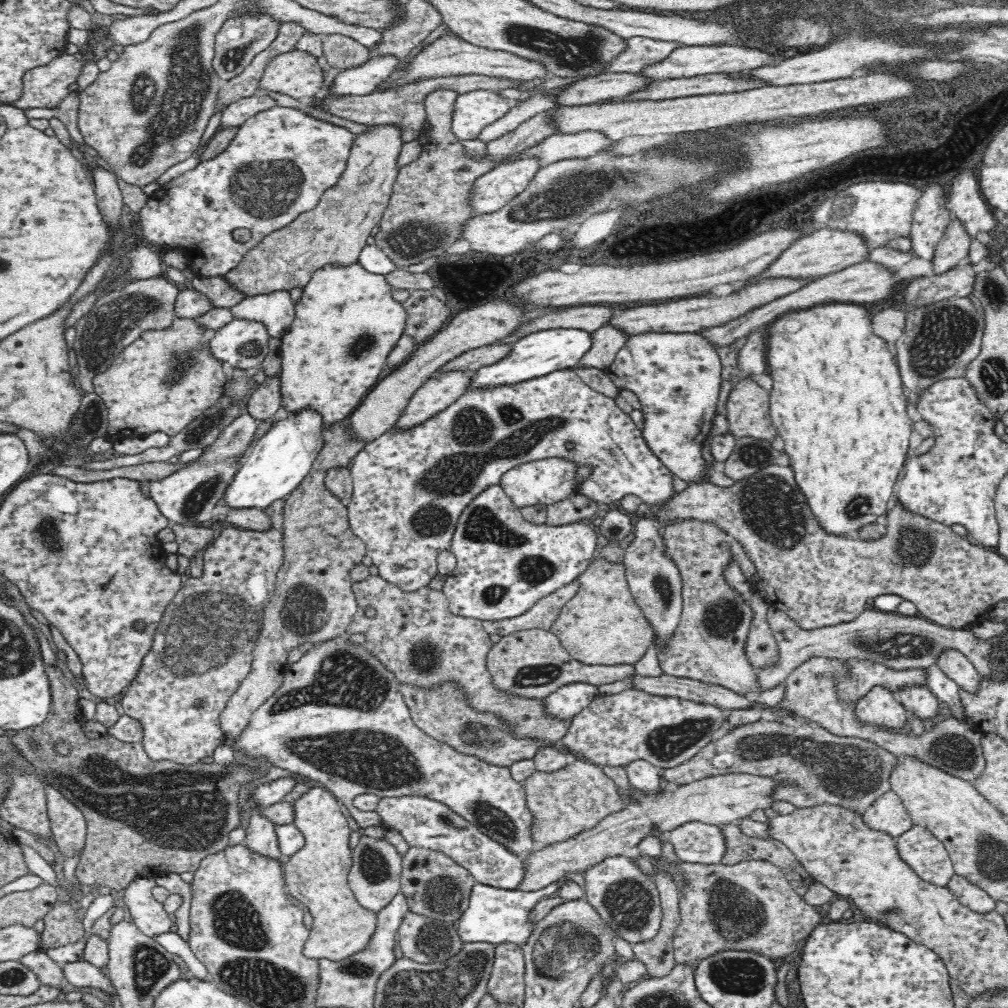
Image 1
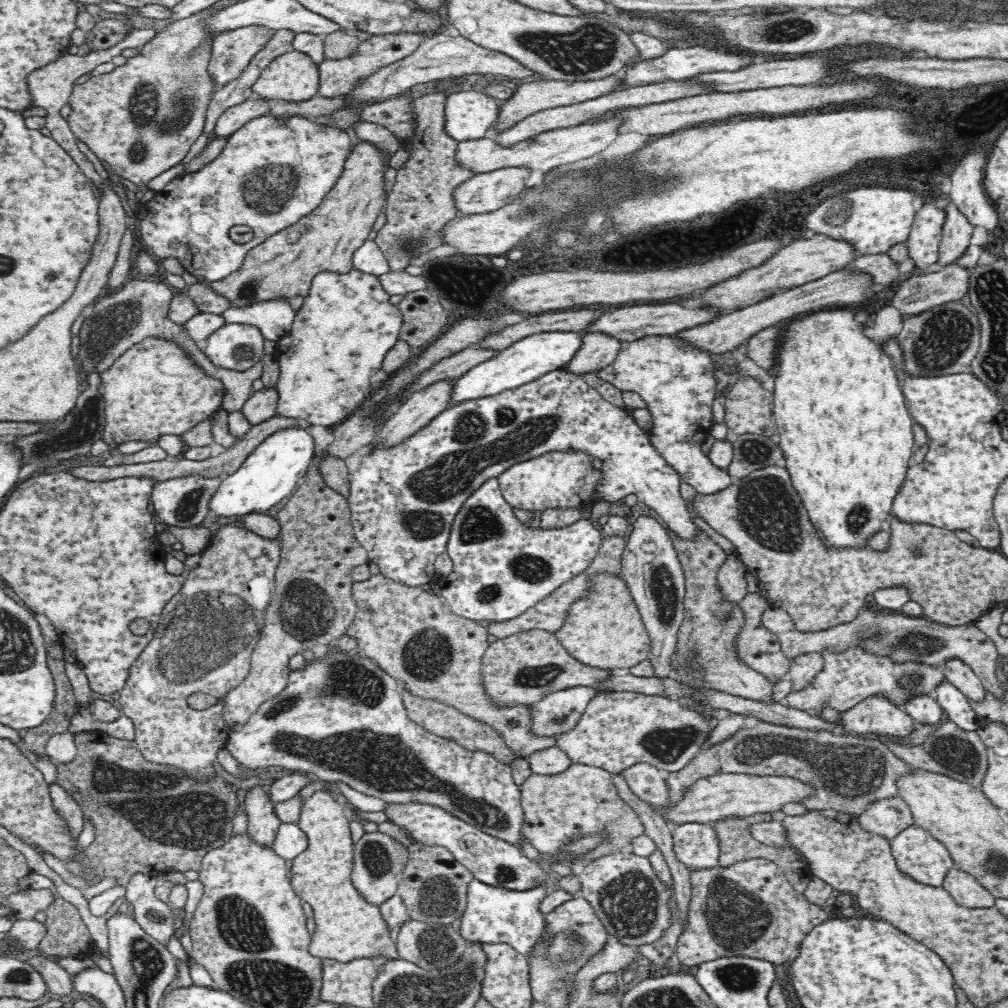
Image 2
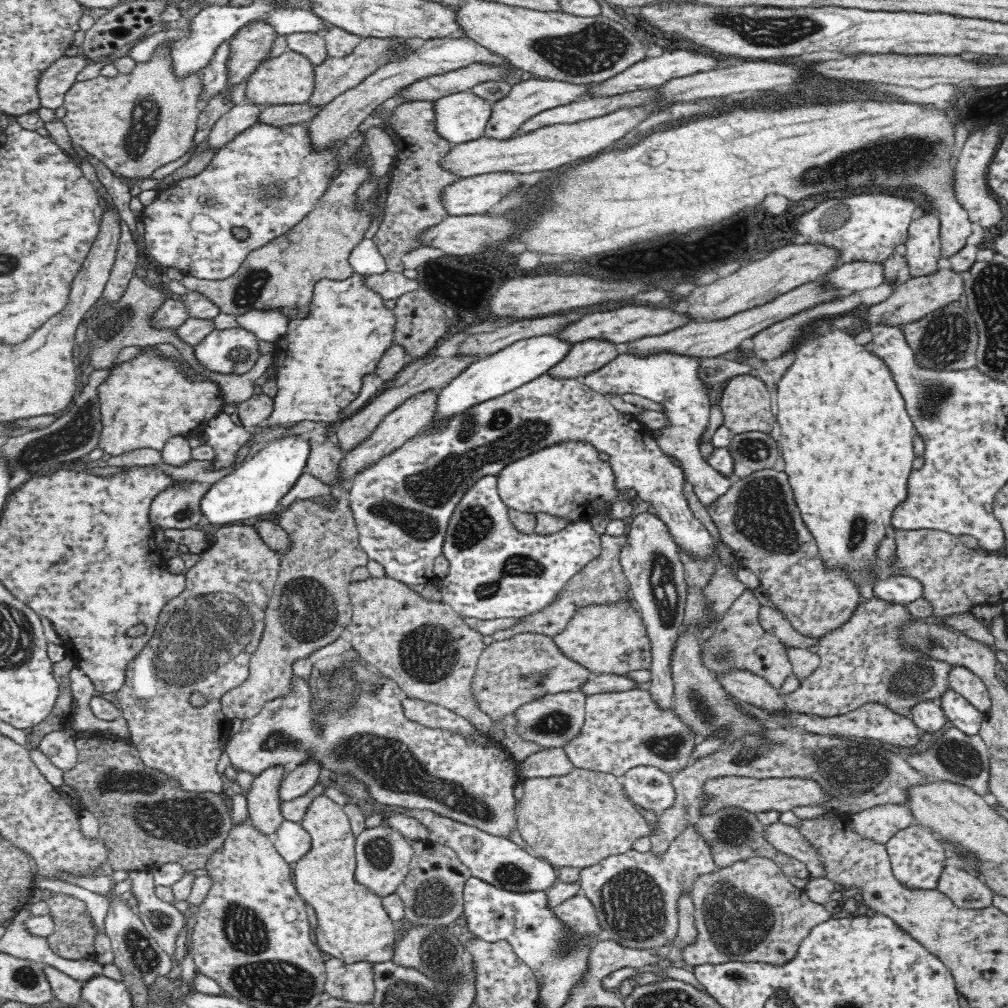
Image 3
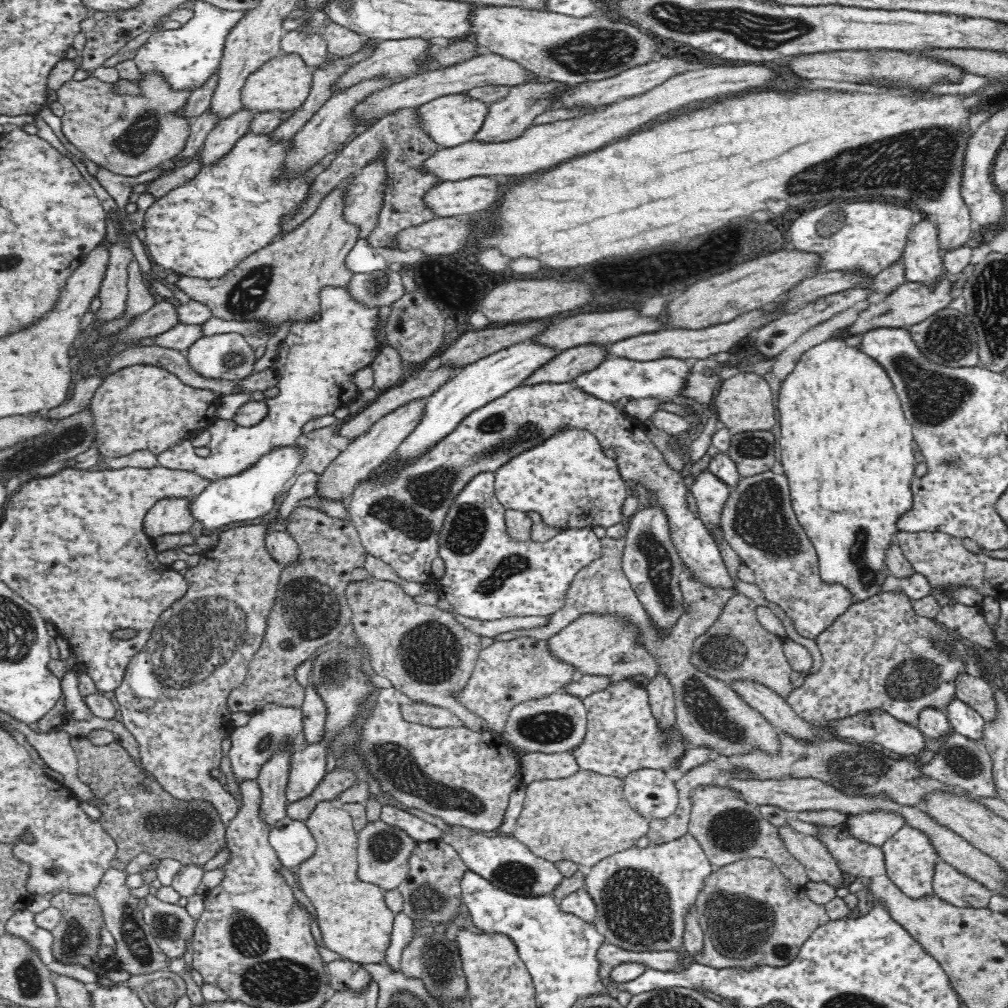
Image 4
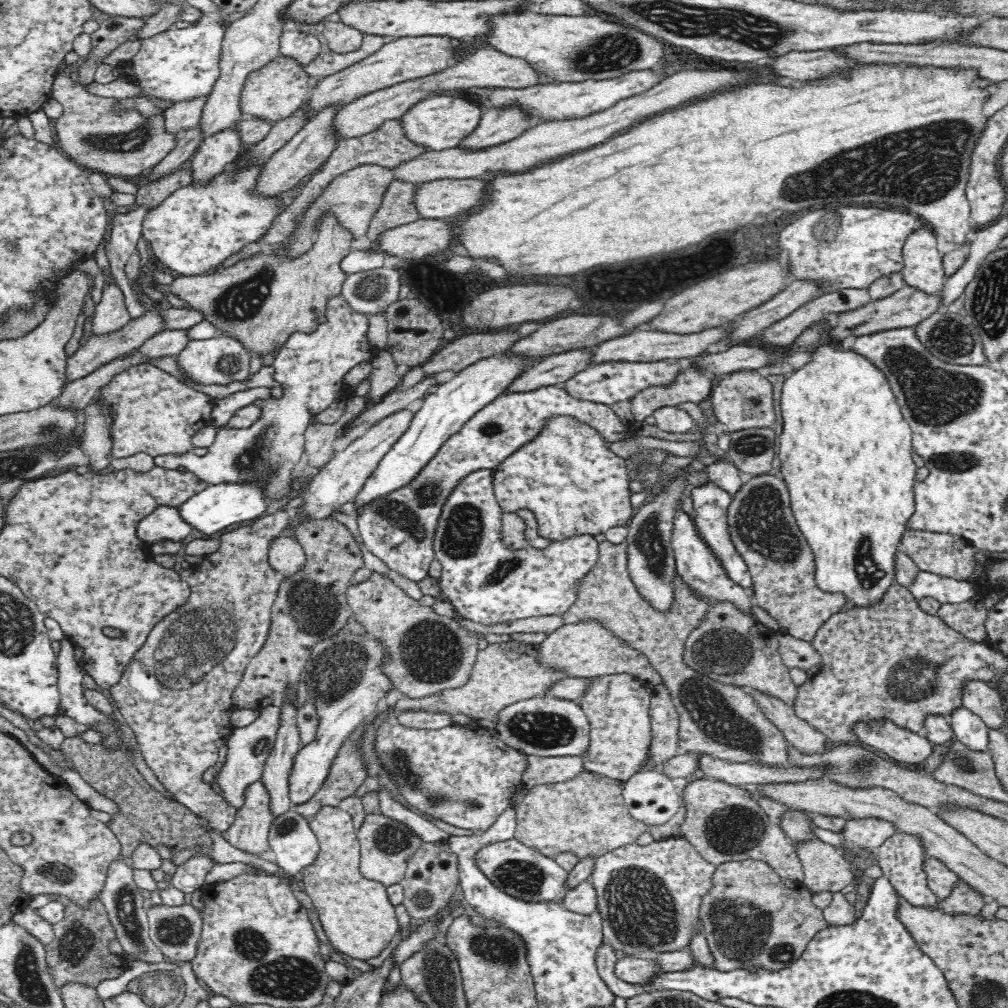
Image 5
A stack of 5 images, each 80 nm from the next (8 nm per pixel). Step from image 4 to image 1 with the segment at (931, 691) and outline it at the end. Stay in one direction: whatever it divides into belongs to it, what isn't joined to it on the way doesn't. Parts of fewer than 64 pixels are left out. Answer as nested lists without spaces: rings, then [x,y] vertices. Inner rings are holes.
[[[847,660],[852,678],[838,679],[837,691],[844,700],[857,701],[874,686],[887,686],[896,693],[902,686],[926,686],[927,672],[922,670],[889,670],[886,666],[866,660]]]

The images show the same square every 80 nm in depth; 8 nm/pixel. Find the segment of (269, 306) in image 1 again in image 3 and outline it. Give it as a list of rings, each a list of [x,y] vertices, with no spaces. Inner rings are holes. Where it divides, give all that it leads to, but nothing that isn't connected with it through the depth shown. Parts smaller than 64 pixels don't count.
[[[258,308],[246,314],[226,314],[221,312],[213,318],[215,328],[245,328],[255,334],[259,340],[277,342],[288,332],[292,317],[286,315],[284,308]]]

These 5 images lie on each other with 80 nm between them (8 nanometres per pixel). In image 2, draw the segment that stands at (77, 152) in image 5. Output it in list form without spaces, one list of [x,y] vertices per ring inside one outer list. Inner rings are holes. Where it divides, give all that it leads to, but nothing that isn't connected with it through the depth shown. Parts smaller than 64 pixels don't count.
[[[223,4],[218,7],[210,7],[196,12],[196,14],[192,14],[192,16],[188,18],[164,24],[164,27],[154,33],[152,40],[136,48],[136,54],[134,54],[134,56],[130,56],[130,58],[126,57],[124,64],[114,66],[114,68],[106,74],[94,74],[90,79],[86,80],[84,84],[78,84],[73,88],[72,94],[69,96],[72,114],[70,114],[68,120],[68,125],[73,135],[80,138],[80,141],[84,142],[89,147],[90,152],[100,161],[104,160],[106,164],[109,164],[110,168],[116,171],[122,179],[130,181],[141,188],[146,187],[151,180],[162,174],[162,172],[166,172],[167,169],[183,161],[197,138],[204,132],[204,128],[206,128],[206,111],[208,110],[213,92],[218,88],[208,70],[213,40],[216,36],[215,30],[209,26],[209,20],[226,7],[228,6]]]

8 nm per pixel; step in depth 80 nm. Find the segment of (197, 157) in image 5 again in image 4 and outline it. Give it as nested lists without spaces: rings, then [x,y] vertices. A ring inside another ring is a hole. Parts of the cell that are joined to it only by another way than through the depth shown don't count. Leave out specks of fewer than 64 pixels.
[[[244,106],[229,118],[220,119],[206,137],[202,150],[197,157],[202,160],[204,167],[216,163],[220,158],[230,153],[230,150],[250,130],[254,119],[254,110]]]

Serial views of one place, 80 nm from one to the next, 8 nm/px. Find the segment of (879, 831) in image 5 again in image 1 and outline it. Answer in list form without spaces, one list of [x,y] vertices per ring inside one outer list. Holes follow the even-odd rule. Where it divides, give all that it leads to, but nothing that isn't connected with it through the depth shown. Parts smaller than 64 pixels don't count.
[[[892,790],[876,798],[861,815],[866,826],[887,832],[894,839],[915,825],[900,797]]]

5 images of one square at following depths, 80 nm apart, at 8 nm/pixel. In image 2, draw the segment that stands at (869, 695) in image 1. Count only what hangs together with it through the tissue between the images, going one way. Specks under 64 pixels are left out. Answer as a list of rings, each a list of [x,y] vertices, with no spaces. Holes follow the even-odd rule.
[[[874,694],[849,708],[843,714],[844,731],[861,736],[875,734],[876,736],[904,738],[914,730],[914,719],[898,704],[890,702],[889,698],[881,694]]]

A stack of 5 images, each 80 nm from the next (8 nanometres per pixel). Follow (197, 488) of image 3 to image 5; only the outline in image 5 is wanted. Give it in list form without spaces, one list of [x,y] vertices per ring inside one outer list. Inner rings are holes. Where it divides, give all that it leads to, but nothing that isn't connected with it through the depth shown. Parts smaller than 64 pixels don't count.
[[[162,504],[154,508],[138,525],[138,538],[150,546],[158,540],[184,540],[190,532],[190,526],[180,514],[179,506],[166,506]]]

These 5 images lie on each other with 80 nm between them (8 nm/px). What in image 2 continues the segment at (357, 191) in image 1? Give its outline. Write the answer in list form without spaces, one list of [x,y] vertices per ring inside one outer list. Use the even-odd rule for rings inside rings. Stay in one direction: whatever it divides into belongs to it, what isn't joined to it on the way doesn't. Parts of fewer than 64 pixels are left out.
[[[359,140],[346,160],[344,170],[334,188],[315,208],[298,222],[251,249],[243,264],[222,280],[208,282],[218,293],[231,300],[233,306],[246,306],[258,300],[306,296],[312,280],[318,272],[331,270],[344,274],[354,266],[354,254],[372,232],[372,226],[385,208],[385,174],[390,168],[392,155],[382,147]]]

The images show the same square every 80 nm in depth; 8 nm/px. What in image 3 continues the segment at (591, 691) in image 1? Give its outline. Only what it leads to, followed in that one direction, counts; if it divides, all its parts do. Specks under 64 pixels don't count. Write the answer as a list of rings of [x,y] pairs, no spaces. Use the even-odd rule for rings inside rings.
[[[581,689],[544,695],[542,698],[520,705],[515,711],[518,733],[524,741],[534,742],[544,749],[558,748],[574,739],[582,729],[585,718],[585,702],[588,694]]]

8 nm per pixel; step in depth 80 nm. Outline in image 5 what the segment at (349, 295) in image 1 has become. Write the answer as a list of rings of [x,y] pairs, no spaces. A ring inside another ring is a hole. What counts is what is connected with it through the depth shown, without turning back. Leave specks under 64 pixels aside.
[[[334,294],[326,300],[324,315],[326,321],[318,323],[314,330],[310,330],[310,332],[294,330],[284,342],[284,346],[278,350],[273,362],[275,368],[273,375],[283,390],[283,396],[278,399],[270,397],[268,400],[264,400],[263,405],[260,406],[261,417],[252,426],[246,428],[232,428],[227,424],[216,426],[216,438],[202,457],[198,457],[192,450],[182,452],[182,454],[162,454],[162,456],[154,457],[155,466],[174,470],[183,468],[195,473],[198,478],[209,485],[254,480],[256,476],[264,476],[268,466],[275,466],[277,468],[275,475],[267,476],[269,481],[265,484],[265,494],[274,501],[288,499],[286,494],[290,494],[293,483],[290,476],[304,452],[305,432],[310,425],[312,416],[328,409],[334,402],[348,401],[353,396],[353,390],[348,388],[344,382],[344,376],[357,364],[370,362],[376,354],[376,348],[370,345],[368,339],[368,314],[356,312],[350,303],[342,298],[341,294]]]

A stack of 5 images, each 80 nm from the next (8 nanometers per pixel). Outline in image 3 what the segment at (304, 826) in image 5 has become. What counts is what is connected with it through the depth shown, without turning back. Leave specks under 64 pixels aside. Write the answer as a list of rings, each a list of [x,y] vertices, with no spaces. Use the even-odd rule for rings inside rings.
[[[283,820],[272,839],[274,848],[291,866],[310,850],[310,834],[301,823]]]

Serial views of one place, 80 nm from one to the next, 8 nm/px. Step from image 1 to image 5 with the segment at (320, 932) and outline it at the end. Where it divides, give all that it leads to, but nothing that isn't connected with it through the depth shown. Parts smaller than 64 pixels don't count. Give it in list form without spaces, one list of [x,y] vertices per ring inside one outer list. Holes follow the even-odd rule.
[[[322,806],[308,821],[320,850],[314,862],[301,870],[299,882],[320,914],[328,942],[344,957],[376,958],[396,936],[398,921],[385,886],[362,878],[359,872],[360,845],[351,814],[339,806]]]

